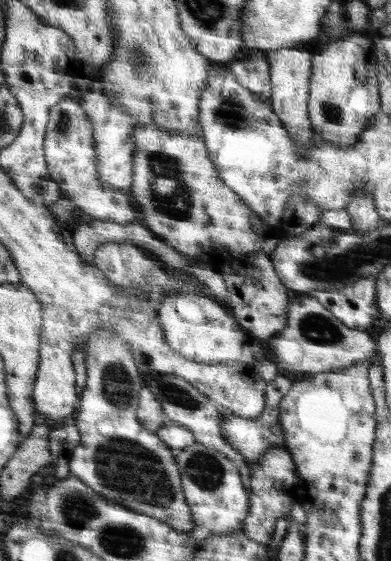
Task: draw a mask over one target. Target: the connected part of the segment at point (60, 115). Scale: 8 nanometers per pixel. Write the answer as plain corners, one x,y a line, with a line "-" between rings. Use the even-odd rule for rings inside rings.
69,97
55,103
49,109
49,120
45,129
43,154
49,171
49,177
61,186
62,191
83,213
100,220
112,220
119,224
136,222
136,209
132,207
128,195
122,188
106,185
97,176
98,153
94,125
86,109
78,101

